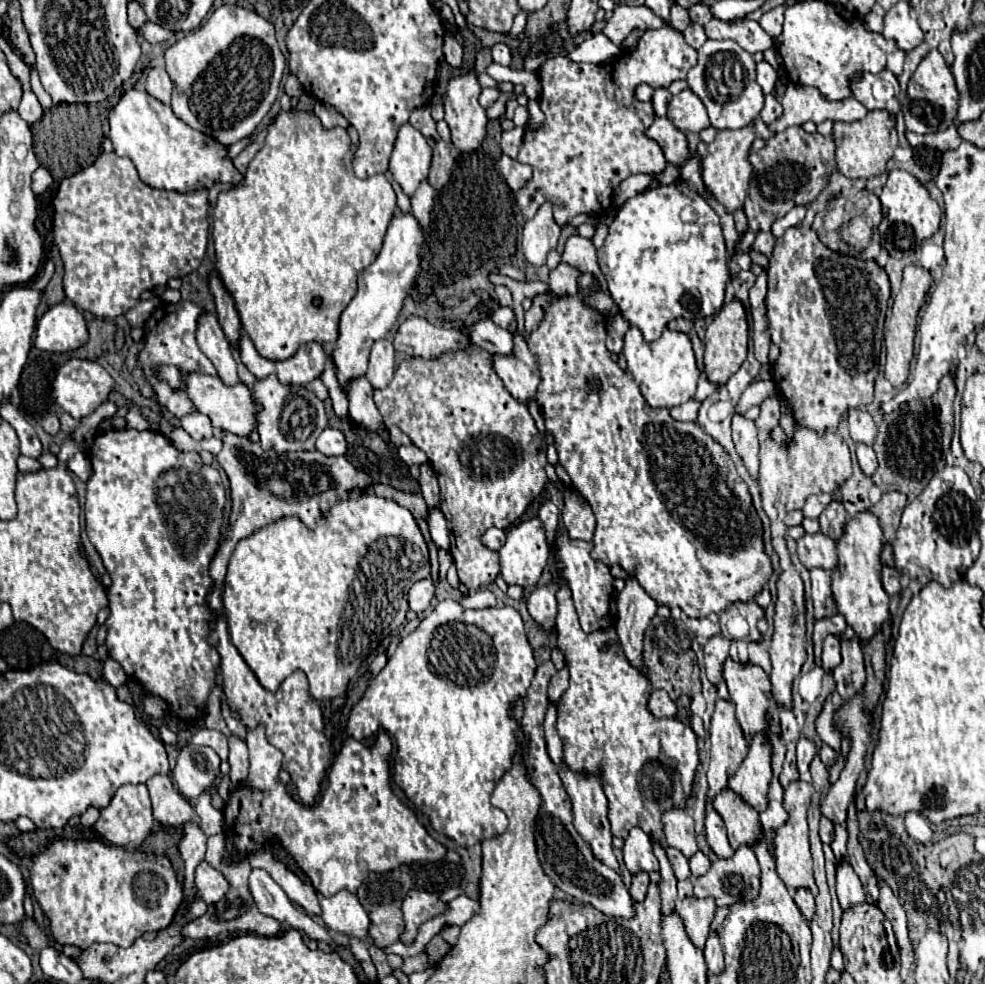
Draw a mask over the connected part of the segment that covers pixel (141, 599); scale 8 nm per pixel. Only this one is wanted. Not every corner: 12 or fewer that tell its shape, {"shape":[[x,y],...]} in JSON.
{"shape":[[162,433],[92,443],[112,659],[204,713],[226,495]]}

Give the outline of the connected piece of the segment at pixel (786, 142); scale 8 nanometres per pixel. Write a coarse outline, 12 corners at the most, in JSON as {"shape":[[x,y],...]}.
{"shape":[[802,127],[752,153],[744,213],[768,231],[836,171],[834,139]]}

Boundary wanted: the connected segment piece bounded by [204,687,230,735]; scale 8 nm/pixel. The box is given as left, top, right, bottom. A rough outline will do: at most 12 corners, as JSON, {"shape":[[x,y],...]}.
{"shape":[[214,687],[208,699],[206,723],[208,729],[218,729],[228,735],[220,701],[222,687]]}

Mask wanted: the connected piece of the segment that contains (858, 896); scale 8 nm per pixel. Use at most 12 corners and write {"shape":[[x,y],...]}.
{"shape":[[848,861],[838,867],[836,893],[842,911],[864,901],[862,883]]}

